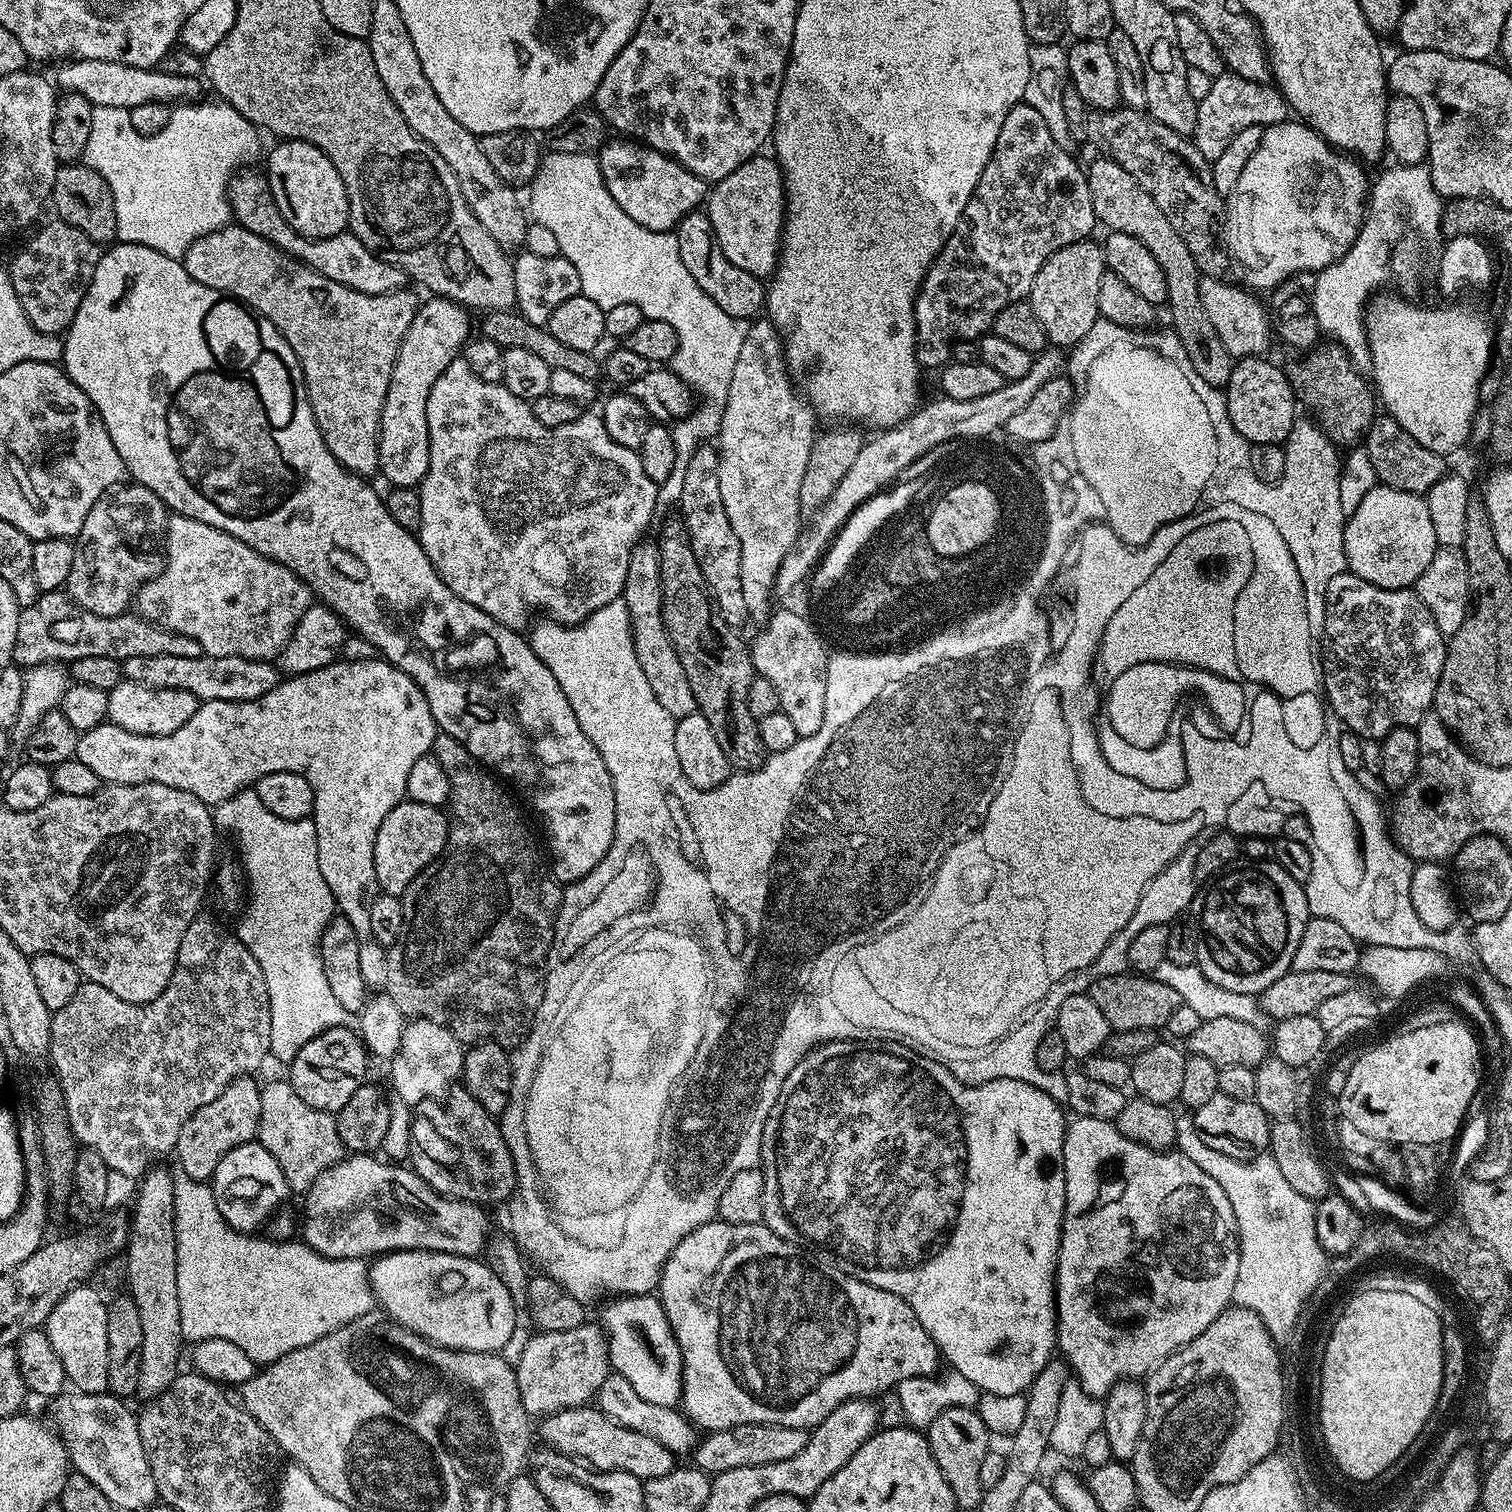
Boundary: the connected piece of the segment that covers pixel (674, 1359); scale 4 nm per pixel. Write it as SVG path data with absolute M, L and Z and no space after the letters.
M649 1294L647 1296L616 1296L609 1300L612 1301L603 1308L600 1324L608 1338L611 1367L622 1374L646 1402L651 1402L656 1406L675 1407L683 1397L684 1360L681 1358L677 1338L673 1334L659 1297Z

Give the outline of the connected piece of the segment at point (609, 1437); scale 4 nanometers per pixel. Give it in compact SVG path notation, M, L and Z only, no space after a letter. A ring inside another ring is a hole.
M581 1406L579 1408L563 1408L560 1412L553 1412L545 1415L544 1420L538 1424L538 1436L545 1440L547 1447L551 1451L559 1452L565 1458L581 1456L591 1467L598 1472L625 1472L634 1474L641 1482L650 1478L659 1478L661 1474L670 1474L670 1470L677 1467L677 1457L667 1448L662 1446L662 1442L654 1442L654 1438L649 1438L646 1434L638 1434L638 1430L630 1430L626 1426L616 1424L607 1414L601 1412L595 1406Z

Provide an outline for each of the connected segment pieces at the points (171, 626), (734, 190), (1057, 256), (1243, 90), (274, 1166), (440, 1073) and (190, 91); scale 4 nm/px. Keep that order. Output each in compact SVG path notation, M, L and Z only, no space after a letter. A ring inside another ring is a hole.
M172 514L167 517L166 523L168 552L164 556L164 569L137 590L135 611L168 632L194 638L206 656L241 656L251 660L275 661L286 642L290 642L294 626L298 626L302 614L313 603L312 589L286 566L258 554L258 550L246 546L246 542L214 526L206 526L206 522Z
M771 155L751 156L734 174L715 181L706 196L706 211L714 238L722 246L722 254L761 278L771 277L780 258L780 242L784 234L784 171Z
M1092 238L1079 240L1050 254L1032 283L1030 303L1034 314L1038 314L1042 330L1046 330L1048 344L1060 350L1071 349L1080 341L1089 339L1097 327L1096 320L1101 319L1098 292L1106 265L1103 247L1094 241Z
M1225 71L1224 75L1217 76L1213 79L1210 90L1206 98L1198 101L1198 122L1194 126L1191 139L1194 141L1196 148L1209 162L1216 160L1226 151L1226 146L1237 136L1241 130L1247 130L1249 126L1258 126L1266 129L1272 124L1283 124L1289 119L1290 109L1288 103L1284 100L1284 95L1280 93L1279 88L1268 82L1242 78L1237 72Z
M258 1142L234 1146L234 1150L218 1162L218 1170L214 1170L210 1187L224 1221L234 1230L249 1234L255 1233L259 1224L260 1227L267 1225L273 1213L283 1205L280 1203L290 1196L282 1166L278 1166L278 1162L274 1162L274 1154Z
M412 1018L405 1023L401 1045L390 1060L392 1065L392 1088L395 1099L409 1106L423 1100L443 1097L448 1089L461 1079L464 1070L465 1045L446 1026L433 1020Z
M71 59L57 68L60 69L57 70L56 76L54 75L54 80L64 92L82 94L82 98L86 98L98 108L114 106L129 109L142 106L142 102L162 102L172 106L177 102L195 101L200 92L201 81L196 81L192 76L171 76L168 72L160 72L159 67L126 66L121 60Z

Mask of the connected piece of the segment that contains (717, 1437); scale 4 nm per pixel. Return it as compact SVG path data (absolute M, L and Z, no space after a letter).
M739 1424L729 1428L719 1428L717 1432L708 1432L697 1443L694 1449L695 1467L704 1469L709 1474L725 1472L726 1470L738 1470L738 1466L762 1466L766 1462L786 1462L786 1458L794 1458L798 1450L806 1446L810 1432L807 1428L795 1428L794 1426L778 1426L777 1424Z

